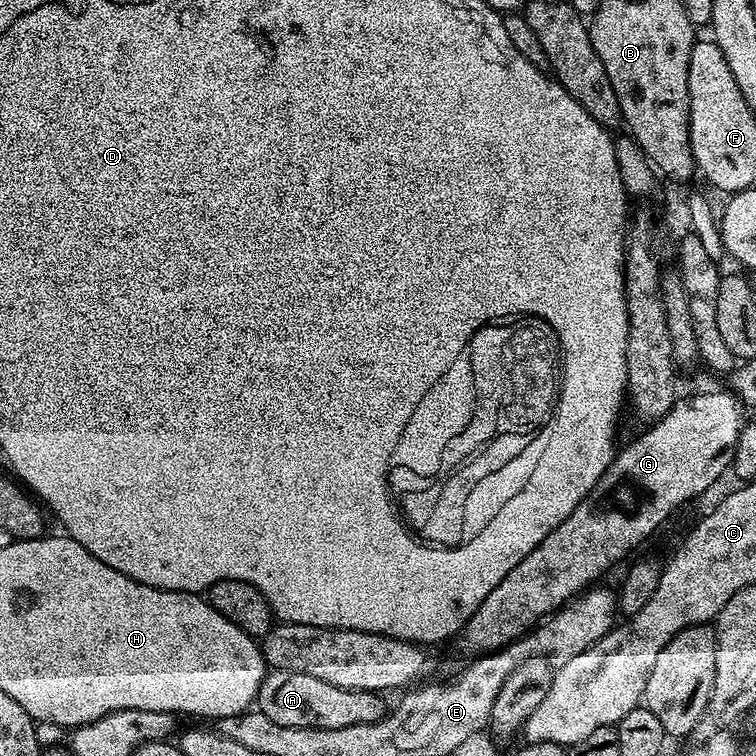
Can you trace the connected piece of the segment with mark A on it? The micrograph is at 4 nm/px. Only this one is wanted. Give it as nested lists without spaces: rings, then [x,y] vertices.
[[[272,670],[264,677],[256,704],[258,711],[266,714],[270,722],[278,722],[278,726],[338,730],[383,719],[386,715],[384,699],[383,695],[374,692],[342,690],[338,686],[330,686],[330,682],[318,682],[318,678],[310,678],[310,674]]]

